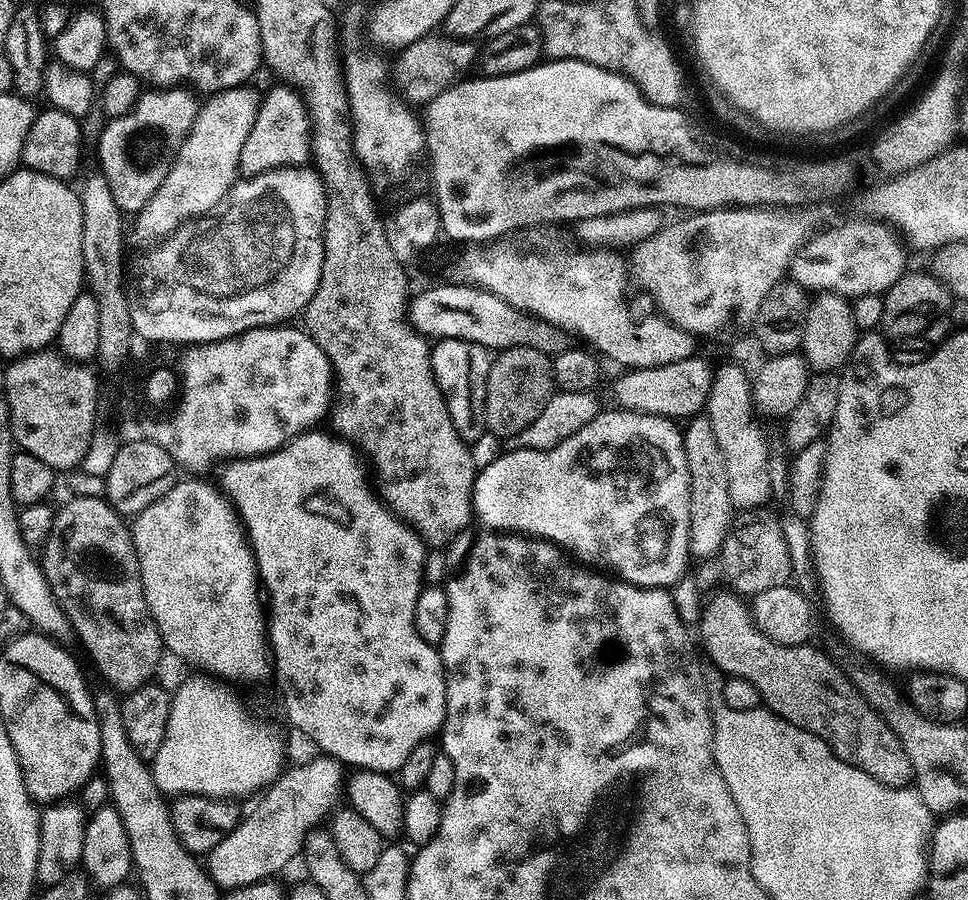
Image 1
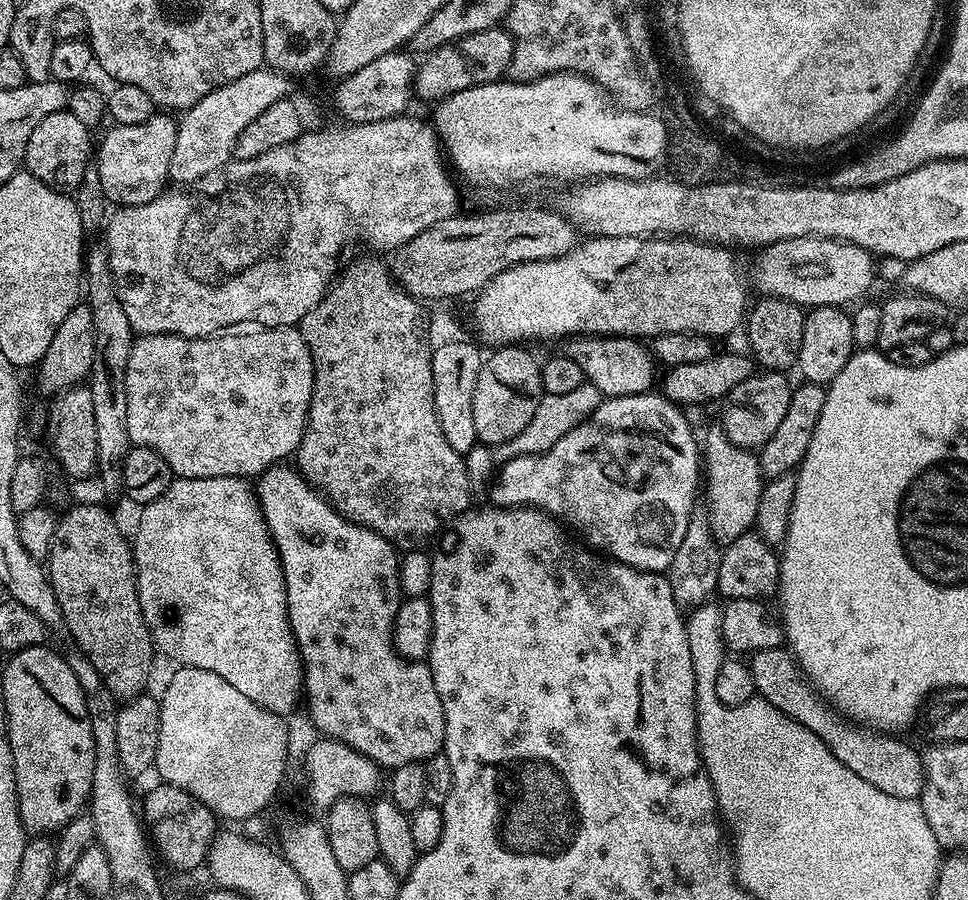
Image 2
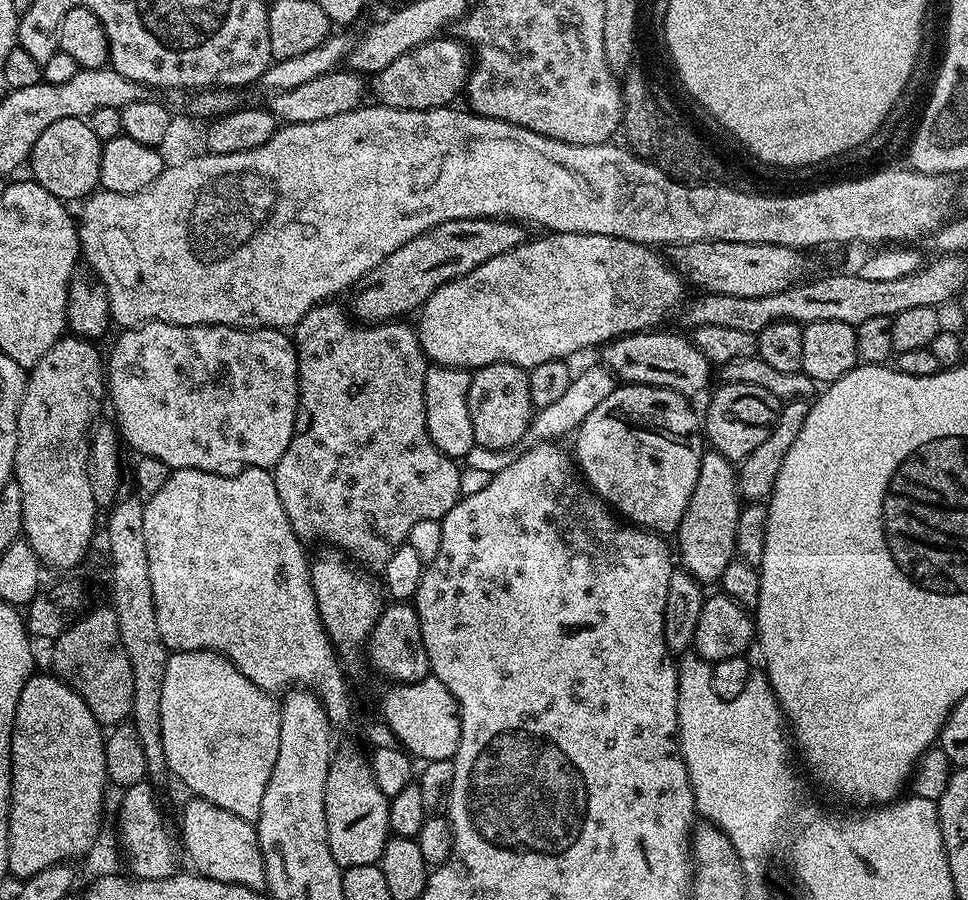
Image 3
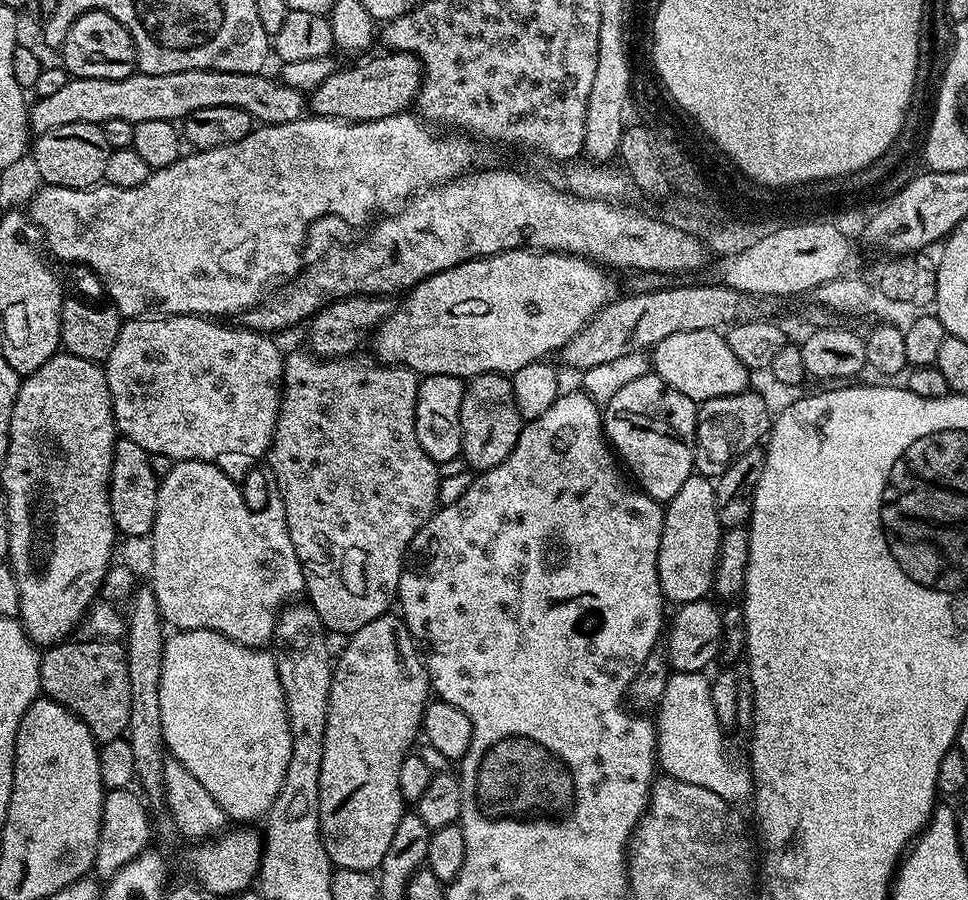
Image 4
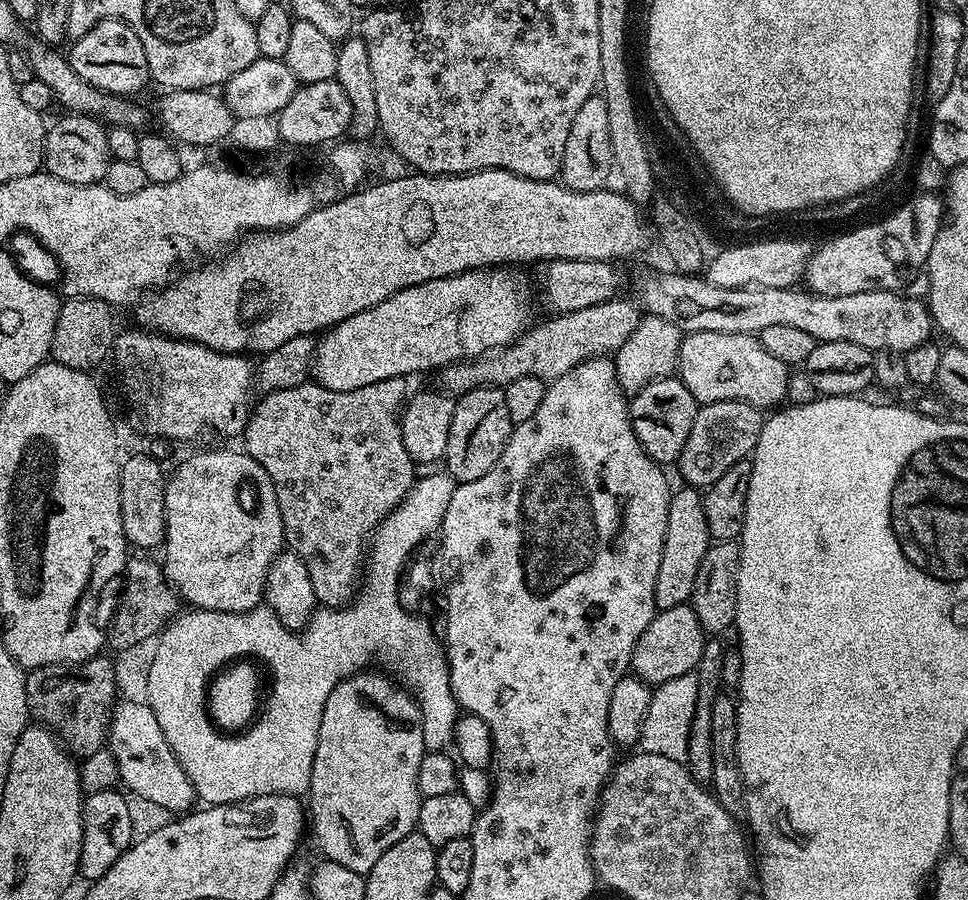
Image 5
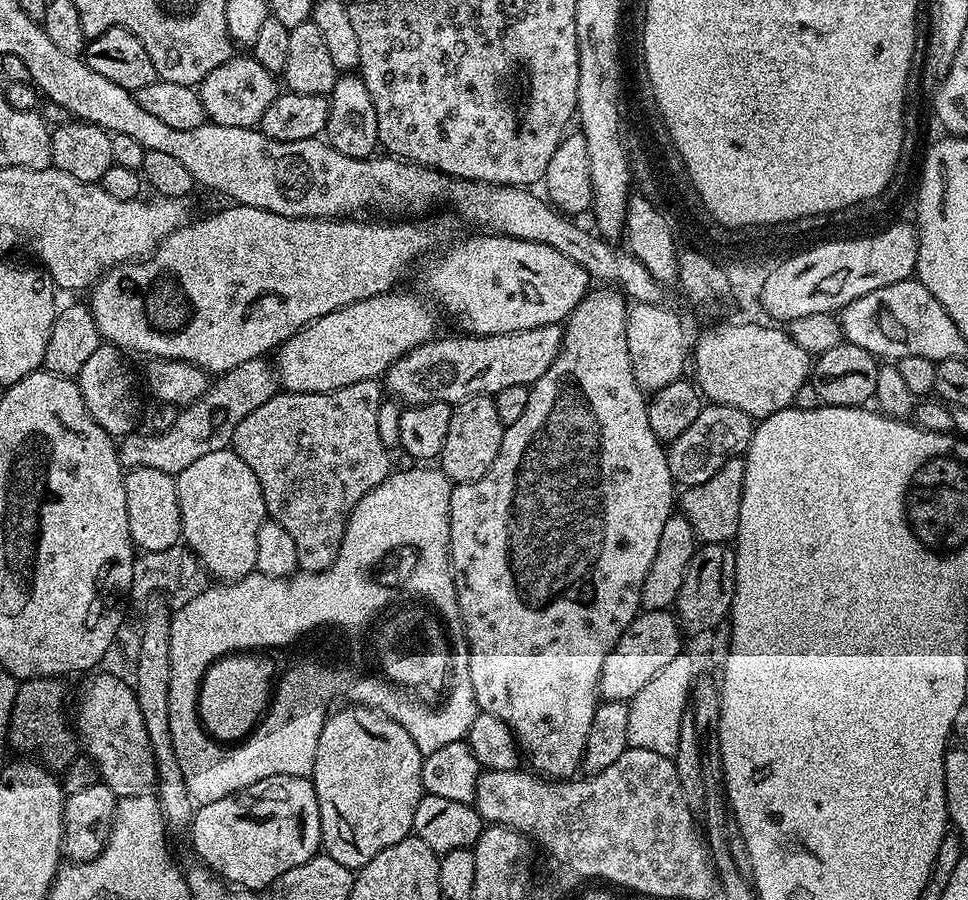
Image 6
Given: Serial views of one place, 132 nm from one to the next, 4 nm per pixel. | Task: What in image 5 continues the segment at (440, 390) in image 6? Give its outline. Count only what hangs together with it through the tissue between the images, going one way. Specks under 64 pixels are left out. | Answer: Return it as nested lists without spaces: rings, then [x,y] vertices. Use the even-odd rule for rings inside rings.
[[[613,298],[598,306],[586,306],[586,310],[561,312],[553,315],[553,320],[533,323],[527,332],[523,332],[513,344],[507,344],[505,348],[497,348],[472,360],[461,360],[459,364],[449,364],[439,373],[441,382],[445,384],[441,385],[449,393],[463,394],[475,388],[503,386],[514,382],[514,378],[527,376],[551,382],[574,370],[574,366],[584,360],[615,354],[622,342],[634,334],[642,319],[641,309],[635,303],[632,305],[630,301],[620,299]]]

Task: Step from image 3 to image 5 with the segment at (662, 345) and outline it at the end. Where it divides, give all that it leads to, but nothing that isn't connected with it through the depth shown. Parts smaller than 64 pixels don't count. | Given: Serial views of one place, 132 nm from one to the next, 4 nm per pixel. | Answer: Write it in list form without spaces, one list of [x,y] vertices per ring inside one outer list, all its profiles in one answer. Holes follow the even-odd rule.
[[[687,333],[680,341],[676,366],[679,379],[701,405],[713,404],[716,400],[741,400],[761,410],[772,410],[786,397],[789,365],[774,358],[755,335]]]

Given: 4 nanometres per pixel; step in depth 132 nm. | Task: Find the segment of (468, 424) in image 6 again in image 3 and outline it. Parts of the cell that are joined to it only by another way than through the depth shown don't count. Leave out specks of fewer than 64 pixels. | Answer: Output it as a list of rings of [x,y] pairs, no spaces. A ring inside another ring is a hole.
[[[487,364],[472,372],[470,394],[470,426],[474,426],[474,438],[478,446],[486,446],[486,450],[512,450],[520,439],[528,436],[528,427],[532,425],[534,409],[528,386],[528,372],[516,364]]]

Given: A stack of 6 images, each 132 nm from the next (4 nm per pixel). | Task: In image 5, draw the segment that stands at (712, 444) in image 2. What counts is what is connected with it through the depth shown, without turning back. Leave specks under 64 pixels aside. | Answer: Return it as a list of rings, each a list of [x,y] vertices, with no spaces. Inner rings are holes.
[[[680,486],[680,489],[677,487],[670,498],[670,510],[666,514],[662,562],[658,562],[658,578],[654,582],[654,602],[657,609],[691,601],[694,578],[698,578],[698,566],[702,566],[702,558],[709,543],[703,495],[691,486]]]

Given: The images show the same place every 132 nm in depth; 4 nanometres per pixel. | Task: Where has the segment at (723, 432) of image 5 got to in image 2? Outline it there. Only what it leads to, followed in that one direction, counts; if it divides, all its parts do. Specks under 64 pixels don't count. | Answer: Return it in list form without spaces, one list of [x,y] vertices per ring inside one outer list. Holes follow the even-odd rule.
[[[765,371],[763,374],[753,374],[746,382],[738,382],[734,390],[724,397],[722,407],[724,413],[718,420],[719,427],[740,448],[759,450],[763,444],[778,430],[782,417],[786,415],[786,406],[790,406],[793,385],[788,384],[789,377],[782,372]]]

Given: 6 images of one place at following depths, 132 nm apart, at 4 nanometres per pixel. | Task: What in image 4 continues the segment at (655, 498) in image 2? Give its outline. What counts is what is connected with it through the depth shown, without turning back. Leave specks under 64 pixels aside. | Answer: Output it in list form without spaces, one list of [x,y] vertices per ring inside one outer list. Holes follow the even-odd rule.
[[[649,374],[629,382],[602,408],[604,433],[627,471],[636,475],[635,483],[650,498],[667,502],[682,490],[682,482],[693,475],[696,459],[697,401],[686,398],[662,377]]]

